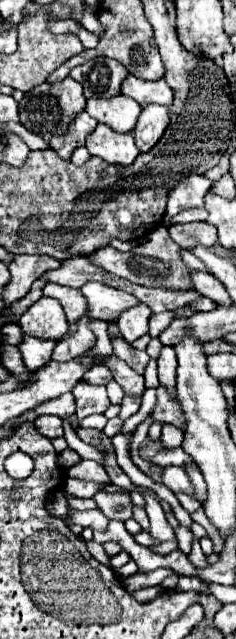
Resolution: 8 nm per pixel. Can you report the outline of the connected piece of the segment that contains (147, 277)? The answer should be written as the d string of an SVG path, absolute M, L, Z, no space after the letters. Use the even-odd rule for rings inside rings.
M158 226L154 228L154 232L150 232L148 242L134 246L130 252L118 252L110 246L98 250L92 254L94 264L102 266L106 272L112 272L120 278L126 278L130 282L136 284L144 284L144 286L160 286L160 288L192 288L190 284L190 268L182 262L180 252L178 252L178 244L174 244L174 240L170 240L168 228L166 226Z

